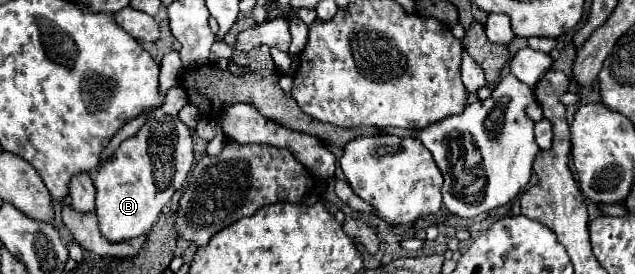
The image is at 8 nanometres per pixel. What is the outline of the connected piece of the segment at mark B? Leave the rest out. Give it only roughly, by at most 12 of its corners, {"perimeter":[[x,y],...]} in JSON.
{"perimeter":[[185,89],[97,171],[107,241],[149,233],[193,167]]}

